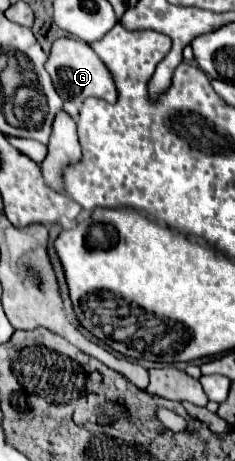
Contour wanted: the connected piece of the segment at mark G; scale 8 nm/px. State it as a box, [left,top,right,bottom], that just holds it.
[44,38,116,104]

